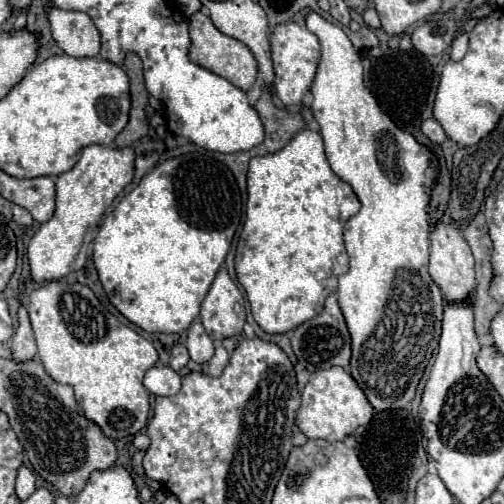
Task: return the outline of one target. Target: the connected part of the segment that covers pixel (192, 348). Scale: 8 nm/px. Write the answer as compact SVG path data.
M195 321L191 327L189 327L189 337L187 337L187 349L189 349L189 355L195 363L203 365L207 363L211 357L213 357L213 351L215 351L215 343L213 339L205 333L203 325L199 321Z

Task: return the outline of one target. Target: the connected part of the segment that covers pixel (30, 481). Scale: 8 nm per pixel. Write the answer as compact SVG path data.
M23 465L23 467L19 469L15 489L17 489L17 497L19 497L21 501L25 501L27 497L31 497L31 493L37 489L37 487L35 487L35 475L33 475L33 471L31 471L29 467Z

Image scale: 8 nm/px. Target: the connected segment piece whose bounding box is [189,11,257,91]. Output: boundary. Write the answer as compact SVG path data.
M197 11L191 19L189 19L189 35L191 35L191 47L189 47L189 59L195 65L201 65L205 69L209 69L211 73L217 73L219 77L225 77L227 81L231 81L235 87L249 91L255 81L257 81L257 61L251 55L251 51L237 39L223 35L209 19L209 15L205 15L203 11Z

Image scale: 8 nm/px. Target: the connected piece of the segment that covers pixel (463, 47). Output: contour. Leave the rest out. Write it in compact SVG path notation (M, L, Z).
M469 31L463 33L463 35L459 35L459 37L453 41L451 53L449 53L451 61L461 61L461 59L465 57L465 53L467 53L467 41L469 41Z

